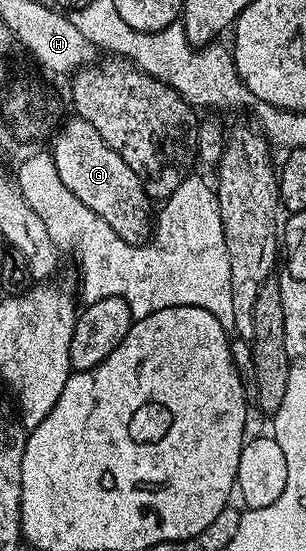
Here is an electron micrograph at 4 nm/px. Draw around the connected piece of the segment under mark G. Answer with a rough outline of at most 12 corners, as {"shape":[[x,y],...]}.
{"shape":[[89,121],[49,154],[65,189],[127,243],[152,234],[143,183]]}

